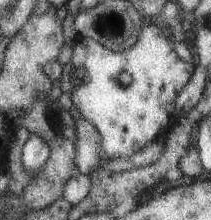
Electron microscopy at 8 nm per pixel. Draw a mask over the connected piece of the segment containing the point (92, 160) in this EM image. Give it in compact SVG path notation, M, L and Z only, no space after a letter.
M82 116L76 121L78 136L78 151L76 163L78 172L90 175L101 164L101 135L97 127Z

